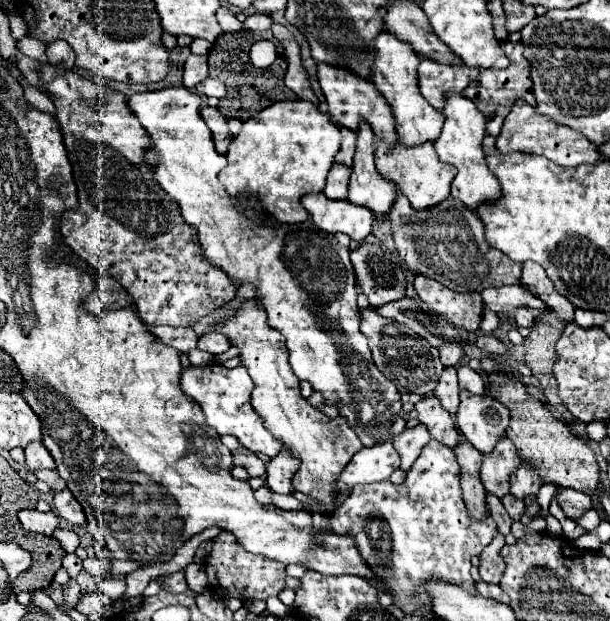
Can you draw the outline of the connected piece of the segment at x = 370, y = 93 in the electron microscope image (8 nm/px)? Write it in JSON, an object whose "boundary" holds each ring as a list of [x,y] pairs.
{"boundary":[[[319,65],[317,67],[317,77],[319,77],[319,85],[327,97],[329,103],[329,113],[331,117],[351,129],[357,131],[361,121],[365,121],[377,137],[381,137],[387,143],[387,149],[393,149],[395,143],[395,127],[393,127],[393,113],[389,111],[389,105],[385,103],[385,97],[379,95],[379,91],[373,87],[371,81],[361,79],[361,77],[353,77],[353,73],[337,69],[337,67],[329,67],[329,65]]]}

